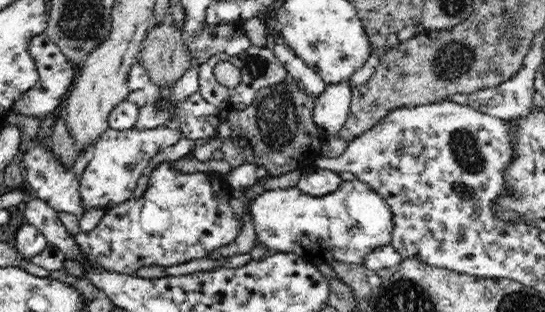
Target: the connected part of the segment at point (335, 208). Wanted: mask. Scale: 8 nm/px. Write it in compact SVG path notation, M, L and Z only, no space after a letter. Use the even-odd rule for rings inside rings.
M357 178L343 181L335 192L325 196L311 196L297 187L264 191L250 200L249 210L260 244L270 252L295 253L304 258L305 262L315 266L323 262L331 264L333 261L361 265L366 254L380 246L389 245L392 241L393 213L387 201Z

